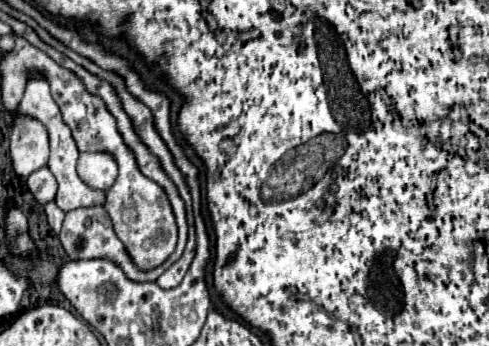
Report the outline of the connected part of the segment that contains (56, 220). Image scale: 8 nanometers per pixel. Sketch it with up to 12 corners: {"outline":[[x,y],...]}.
{"outline":[[56,202],[46,204],[50,228],[58,234],[64,212]]}

